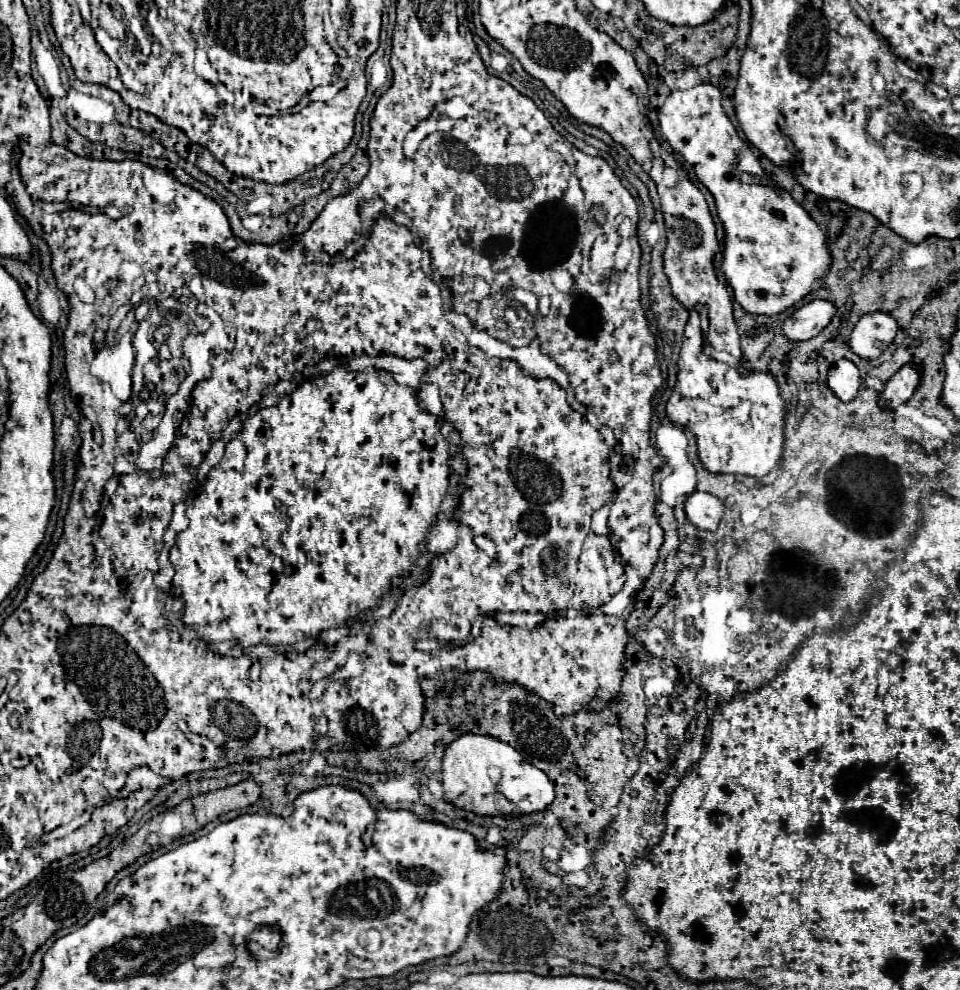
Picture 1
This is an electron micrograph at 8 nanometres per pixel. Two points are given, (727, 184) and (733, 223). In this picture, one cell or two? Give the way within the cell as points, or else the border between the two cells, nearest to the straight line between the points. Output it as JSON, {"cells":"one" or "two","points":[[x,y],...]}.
{"cells":"one","points":[[730,204]]}

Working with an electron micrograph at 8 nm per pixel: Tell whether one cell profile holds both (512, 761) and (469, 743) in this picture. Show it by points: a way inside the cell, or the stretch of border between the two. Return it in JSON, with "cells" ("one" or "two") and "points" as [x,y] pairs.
{"cells":"one","points":[[491,756]]}

